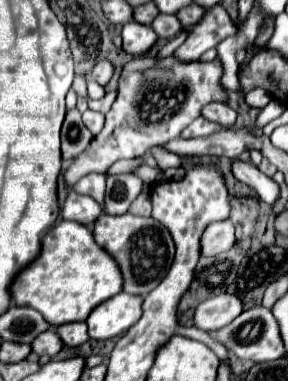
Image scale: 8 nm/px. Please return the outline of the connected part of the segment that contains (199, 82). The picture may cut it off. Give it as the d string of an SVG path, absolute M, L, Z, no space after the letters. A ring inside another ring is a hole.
M143 54L129 60L123 66L117 98L105 116L103 130L65 170L65 184L73 188L85 174L105 174L117 160L143 156L151 148L177 138L195 118L201 116L203 106L211 102L227 102L221 76L223 64L219 58L211 62L183 62L175 56L157 60L157 56Z

